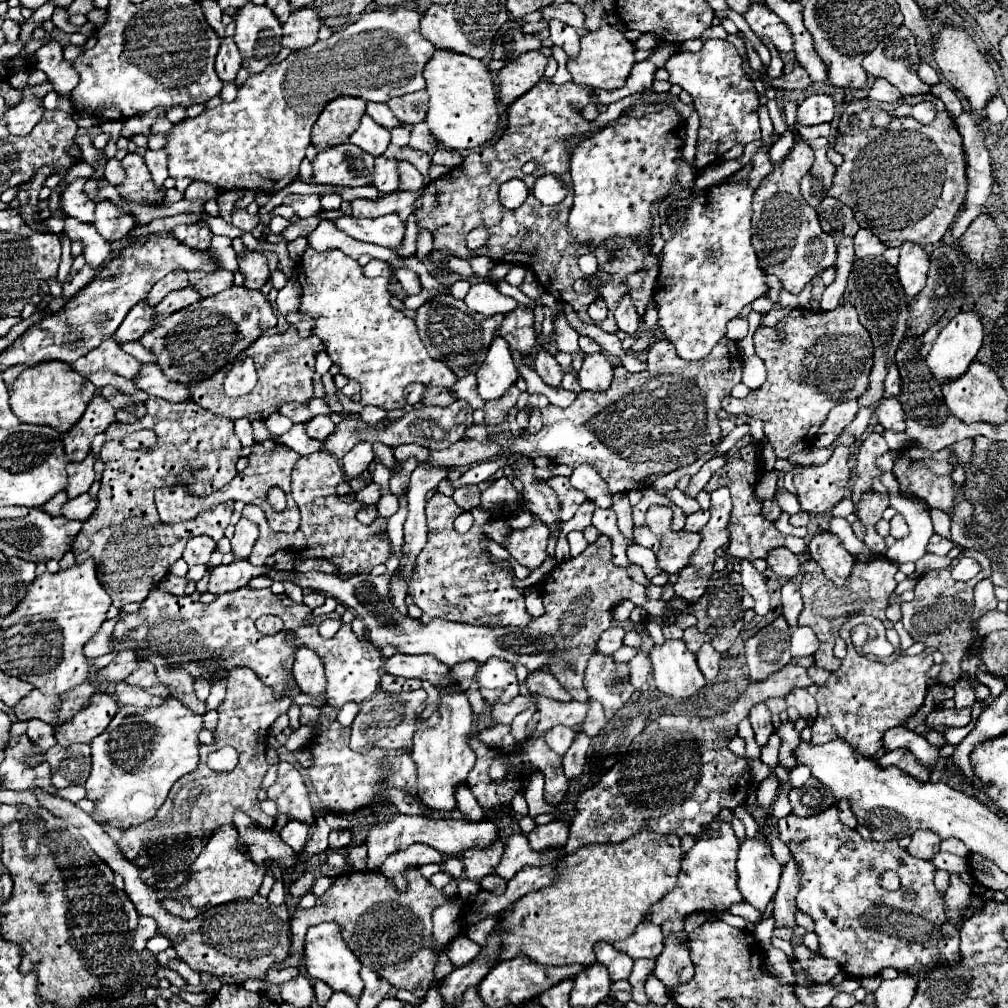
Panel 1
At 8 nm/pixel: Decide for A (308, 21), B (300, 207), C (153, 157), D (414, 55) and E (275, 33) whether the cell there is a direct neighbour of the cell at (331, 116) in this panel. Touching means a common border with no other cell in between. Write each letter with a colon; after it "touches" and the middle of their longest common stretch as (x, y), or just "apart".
A: apart
B: apart
C: apart
D: touches (328, 102)
E: apart

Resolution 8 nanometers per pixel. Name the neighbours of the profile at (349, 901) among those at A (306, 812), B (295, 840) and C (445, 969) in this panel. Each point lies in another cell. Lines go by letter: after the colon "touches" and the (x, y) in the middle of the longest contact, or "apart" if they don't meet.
A: apart
B: apart
C: touches (434, 968)

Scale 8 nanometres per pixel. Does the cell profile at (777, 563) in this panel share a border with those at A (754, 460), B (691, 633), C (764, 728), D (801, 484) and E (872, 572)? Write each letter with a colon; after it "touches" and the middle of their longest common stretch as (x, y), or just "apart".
A: touches (772, 548)
B: apart
C: apart
D: apart
E: touches (799, 566)

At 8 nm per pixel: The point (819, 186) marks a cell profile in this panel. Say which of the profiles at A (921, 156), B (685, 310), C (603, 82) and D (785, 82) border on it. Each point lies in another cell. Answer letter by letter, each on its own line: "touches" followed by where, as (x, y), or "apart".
A: touches (832, 181)
B: apart
C: apart
D: apart

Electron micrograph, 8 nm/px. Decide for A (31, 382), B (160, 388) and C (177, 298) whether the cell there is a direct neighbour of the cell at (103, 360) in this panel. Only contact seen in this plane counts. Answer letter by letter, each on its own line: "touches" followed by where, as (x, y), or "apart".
A: touches (77, 371)
B: touches (137, 373)
C: apart

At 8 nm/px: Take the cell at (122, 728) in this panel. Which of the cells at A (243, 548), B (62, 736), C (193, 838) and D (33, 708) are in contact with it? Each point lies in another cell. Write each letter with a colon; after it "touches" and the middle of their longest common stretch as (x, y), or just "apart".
A: apart
B: touches (107, 725)
C: touches (163, 801)
D: apart

